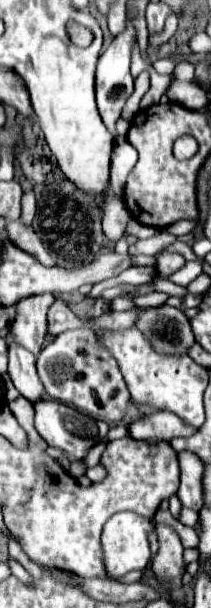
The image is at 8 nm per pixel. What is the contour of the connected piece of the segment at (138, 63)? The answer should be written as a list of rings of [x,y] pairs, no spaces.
[[[136,43],[132,52],[132,59],[130,66],[130,71],[132,76],[136,78],[137,75],[140,74],[142,71],[144,71],[147,66],[152,66],[152,65],[147,65],[145,61],[142,59],[139,51],[139,46]]]

